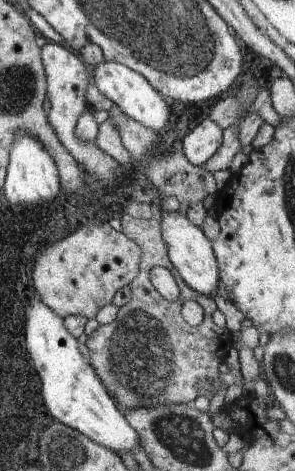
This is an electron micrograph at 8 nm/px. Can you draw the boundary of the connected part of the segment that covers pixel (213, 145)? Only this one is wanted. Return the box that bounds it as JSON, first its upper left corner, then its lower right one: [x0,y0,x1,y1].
[182,118,222,166]

